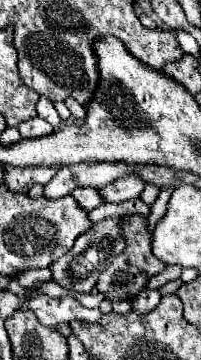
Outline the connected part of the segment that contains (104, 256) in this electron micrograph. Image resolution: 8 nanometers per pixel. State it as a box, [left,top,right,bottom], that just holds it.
[50,217,124,293]

